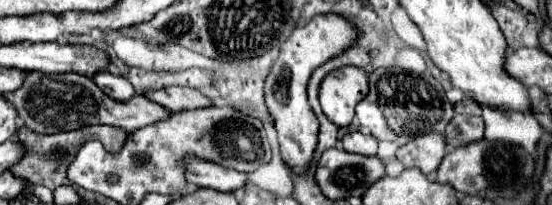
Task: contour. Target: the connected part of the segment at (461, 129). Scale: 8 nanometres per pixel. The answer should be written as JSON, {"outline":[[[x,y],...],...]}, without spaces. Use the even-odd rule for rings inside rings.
{"outline":[[[455,115],[445,129],[447,151],[453,151],[453,147],[467,145],[467,143],[477,141],[481,137],[483,137],[483,119],[481,117]]]}

